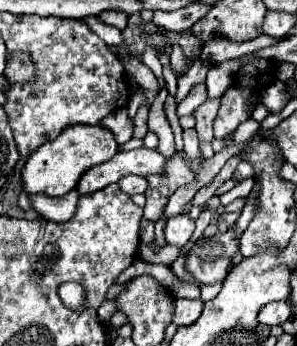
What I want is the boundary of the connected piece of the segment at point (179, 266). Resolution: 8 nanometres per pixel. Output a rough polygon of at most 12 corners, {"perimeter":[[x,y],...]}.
{"perimeter":[[180,251],[172,270],[186,282],[199,282],[185,269],[185,254]]}

